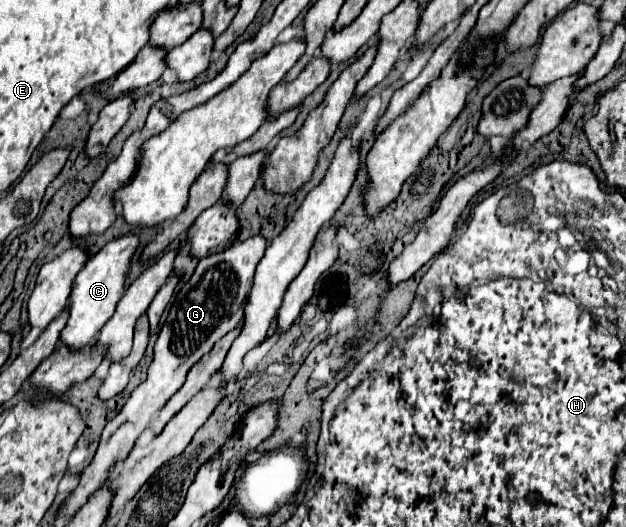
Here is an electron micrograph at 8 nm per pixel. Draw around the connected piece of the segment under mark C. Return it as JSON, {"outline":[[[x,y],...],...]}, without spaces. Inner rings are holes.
{"outline":[[[124,234],[120,238],[114,238],[108,242],[98,254],[90,256],[82,272],[76,276],[74,290],[70,294],[70,318],[66,328],[62,330],[60,342],[70,348],[82,348],[88,346],[100,328],[110,320],[114,314],[124,290],[126,290],[126,278],[132,266],[132,256],[140,244],[140,238],[136,234]]]}

